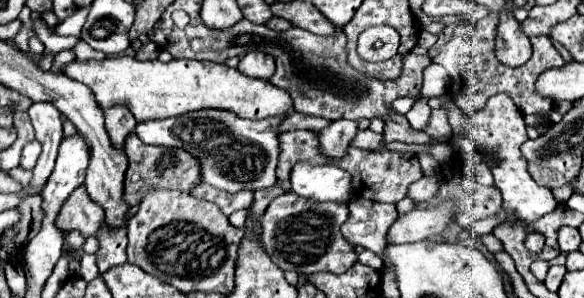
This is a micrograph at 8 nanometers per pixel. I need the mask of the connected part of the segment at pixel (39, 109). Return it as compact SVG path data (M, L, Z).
M34 102L28 108L28 116L32 120L32 126L36 130L36 140L42 144L42 154L38 158L38 164L34 166L34 176L32 176L32 186L24 190L24 194L38 194L44 188L44 182L48 180L58 144L62 142L62 122L60 122L60 112L52 102Z

